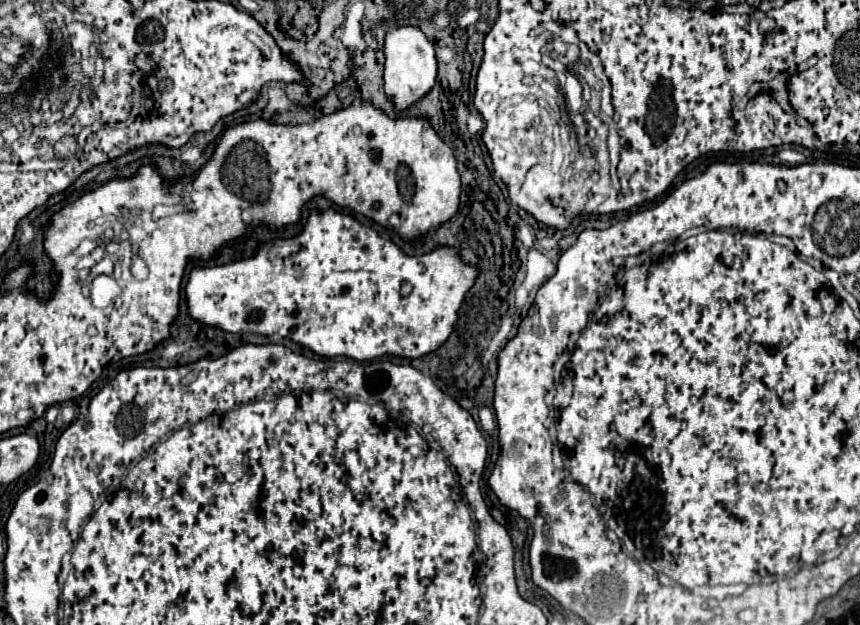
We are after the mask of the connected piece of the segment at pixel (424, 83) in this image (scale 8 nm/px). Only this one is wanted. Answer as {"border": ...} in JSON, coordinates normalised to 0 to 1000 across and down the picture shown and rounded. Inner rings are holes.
{"border":[[[485,42],[457,45],[448,54],[448,147],[459,163],[462,176],[471,176],[492,157],[503,138],[508,122],[508,96],[503,70]]]}

